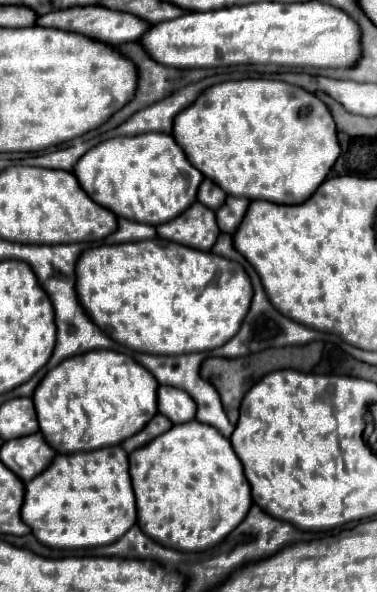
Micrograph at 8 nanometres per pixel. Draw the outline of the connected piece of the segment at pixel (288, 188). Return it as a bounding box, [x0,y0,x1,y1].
[172,80,340,204]

